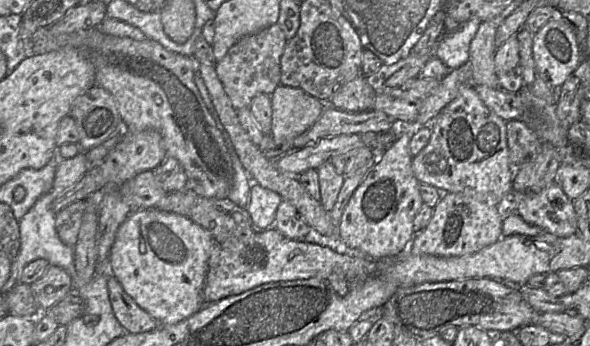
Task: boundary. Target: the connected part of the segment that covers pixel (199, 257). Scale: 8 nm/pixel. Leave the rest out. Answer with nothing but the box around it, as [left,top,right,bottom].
[109,208,217,325]

